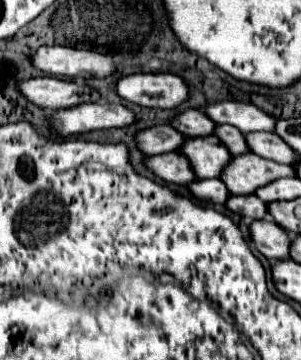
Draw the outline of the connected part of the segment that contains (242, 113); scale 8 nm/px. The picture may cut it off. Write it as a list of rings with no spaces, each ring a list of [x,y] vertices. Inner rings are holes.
[[[218,101],[218,103],[206,103],[200,107],[210,121],[216,125],[232,125],[238,127],[242,133],[250,131],[272,131],[276,119],[266,115],[262,109],[250,105],[250,103],[238,103],[238,101]]]

